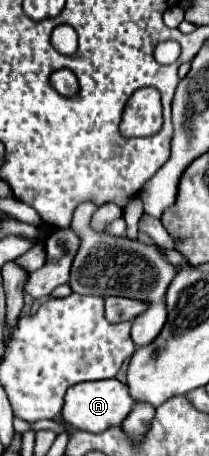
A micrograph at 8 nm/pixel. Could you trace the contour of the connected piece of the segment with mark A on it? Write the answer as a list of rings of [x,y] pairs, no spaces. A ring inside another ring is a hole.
[[[95,380],[95,382],[81,382],[67,390],[65,406],[61,410],[61,420],[77,430],[85,432],[103,432],[111,426],[119,426],[129,410],[133,408],[133,398],[129,398],[129,390],[123,382],[111,380]]]

